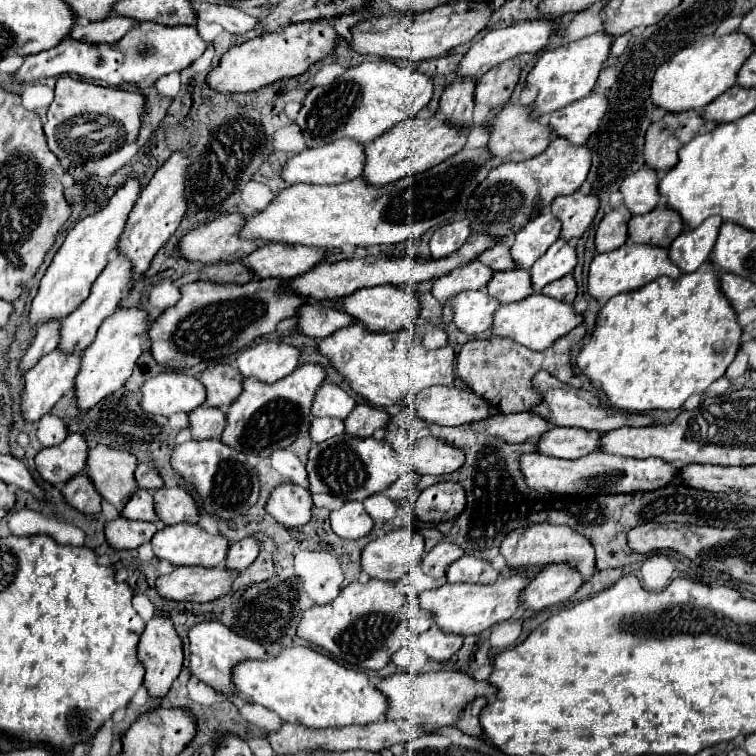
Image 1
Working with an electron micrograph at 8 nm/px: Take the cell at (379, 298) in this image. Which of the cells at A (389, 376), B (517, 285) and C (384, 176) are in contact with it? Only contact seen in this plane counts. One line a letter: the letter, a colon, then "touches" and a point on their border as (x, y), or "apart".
A: touches (382, 331)
B: apart
C: apart

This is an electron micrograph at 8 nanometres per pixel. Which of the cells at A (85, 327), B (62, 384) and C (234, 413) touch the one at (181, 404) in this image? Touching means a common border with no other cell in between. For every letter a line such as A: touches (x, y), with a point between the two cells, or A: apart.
A: apart
B: apart
C: apart

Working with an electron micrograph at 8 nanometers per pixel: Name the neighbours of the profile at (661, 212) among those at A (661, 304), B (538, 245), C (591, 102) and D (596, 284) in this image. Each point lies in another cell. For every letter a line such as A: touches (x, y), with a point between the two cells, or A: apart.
A: apart
B: apart
C: apart
D: touches (647, 244)

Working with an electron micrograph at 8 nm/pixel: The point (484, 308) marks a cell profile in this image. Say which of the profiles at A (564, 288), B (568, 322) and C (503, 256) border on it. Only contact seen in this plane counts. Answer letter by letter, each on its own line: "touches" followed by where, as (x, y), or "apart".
A: apart
B: touches (492, 318)
C: apart

